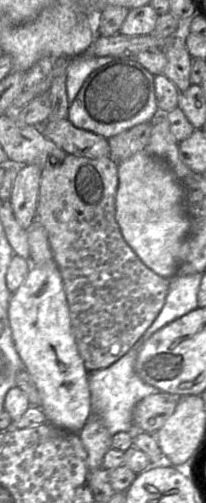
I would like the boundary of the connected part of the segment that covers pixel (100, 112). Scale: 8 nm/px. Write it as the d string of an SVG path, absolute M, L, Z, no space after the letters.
M121 58L93 71L87 77L76 98L69 104L67 118L77 128L108 139L138 124L152 122L159 113L154 75L135 58Z

